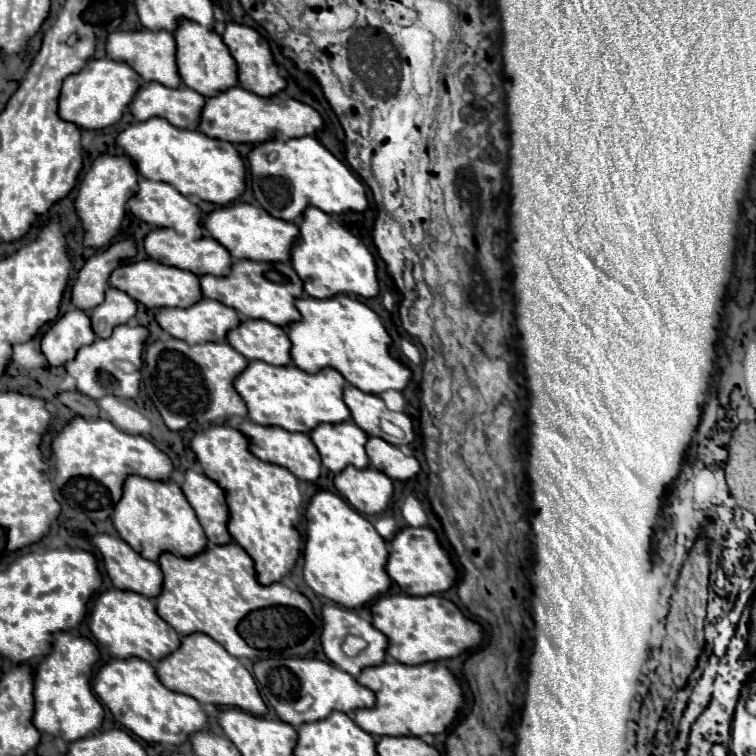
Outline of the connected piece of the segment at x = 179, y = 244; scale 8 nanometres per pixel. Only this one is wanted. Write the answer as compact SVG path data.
M152 228L144 238L144 250L152 260L162 262L166 266L180 268L180 270L188 270L196 276L204 276L204 274L226 276L230 270L230 264L232 264L228 250L224 250L224 246L220 246L214 238L204 236L198 240L190 240L172 228Z

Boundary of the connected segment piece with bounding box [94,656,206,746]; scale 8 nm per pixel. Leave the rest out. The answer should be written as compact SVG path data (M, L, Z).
M112 658L94 676L94 692L110 708L112 716L130 732L146 742L166 742L180 746L192 732L206 726L206 714L200 704L186 694L172 692L160 684L156 670L142 658Z

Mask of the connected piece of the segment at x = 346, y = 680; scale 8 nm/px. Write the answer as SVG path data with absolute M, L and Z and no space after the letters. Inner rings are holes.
M262 658L254 664L252 674L258 684L258 692L262 700L266 700L276 710L282 722L288 722L292 726L300 726L302 722L324 720L332 710L352 714L354 710L360 710L360 708L372 708L376 702L374 692L360 686L354 676L332 666L330 662L322 662L316 658L282 658L282 660ZM304 694L310 694L314 702L306 712L296 712L292 708L292 702Z

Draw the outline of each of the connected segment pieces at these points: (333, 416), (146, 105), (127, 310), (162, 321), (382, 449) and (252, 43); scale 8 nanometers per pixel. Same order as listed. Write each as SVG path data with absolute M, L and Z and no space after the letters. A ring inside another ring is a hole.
M262 360L248 362L246 370L236 376L234 388L248 406L248 418L262 426L280 426L288 432L310 432L322 422L338 424L350 418L348 406L342 402L344 376L334 368L308 374L294 364L272 366Z
M146 82L138 88L130 104L130 112L140 122L152 116L160 116L176 128L194 130L198 128L204 102L206 98L188 86L168 88L160 82Z
M116 288L106 290L106 300L96 306L96 310L90 312L92 328L98 338L110 338L112 330L116 326L128 324L136 316L136 302L132 298ZM98 324L102 324L102 330L98 330Z
M202 298L190 308L158 308L156 310L156 322L162 330L166 330L170 336L180 338L188 344L204 344L204 342L222 342L226 340L226 332L238 326L240 318L234 308L228 308L216 300Z
M368 436L366 454L370 458L370 464L376 470L388 474L392 480L408 480L420 470L420 464L414 456L406 456L398 446L376 436Z
M228 24L222 38L224 38L224 44L228 46L232 58L238 64L238 84L244 90L254 92L258 96L272 96L286 86L286 80L280 78L280 74L278 74L278 66L274 64L268 42L254 28L248 28L242 24Z

